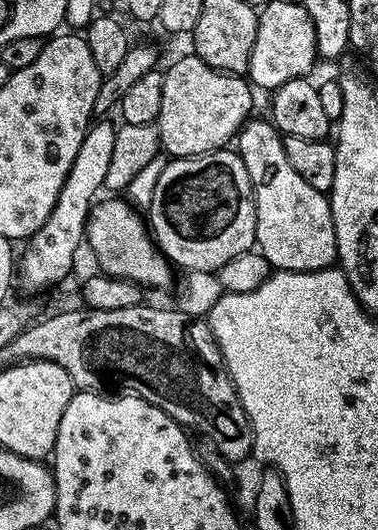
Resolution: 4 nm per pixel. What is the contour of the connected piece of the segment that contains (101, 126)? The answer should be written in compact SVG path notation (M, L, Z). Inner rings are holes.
M102 118L91 123L72 161L72 170L68 170L68 178L64 178L64 186L60 186L60 194L56 198L56 206L52 206L52 214L48 214L48 222L44 222L44 226L25 241L23 252L21 249L20 280L22 276L22 284L30 292L56 287L74 268L74 255L78 247L83 247L86 238L86 221L90 219L91 207L99 199L98 191L105 189L108 166L112 164L118 129L108 121Z

